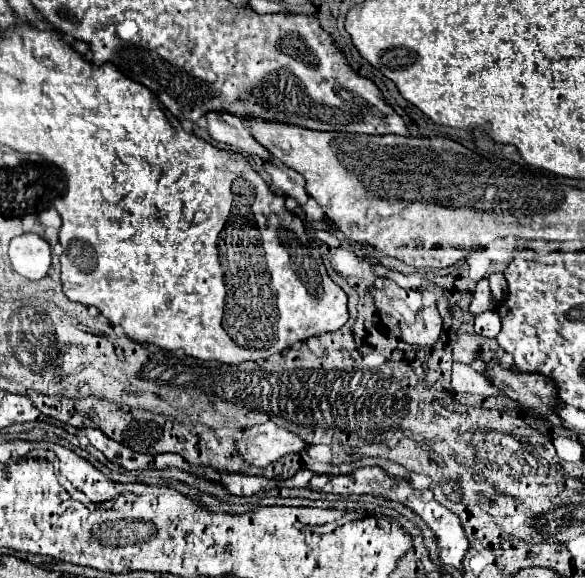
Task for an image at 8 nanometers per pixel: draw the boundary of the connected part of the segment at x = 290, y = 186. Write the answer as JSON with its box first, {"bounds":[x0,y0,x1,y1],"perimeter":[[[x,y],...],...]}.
{"bounds":[264,161,308,205],"perimeter":[[[264,161],[264,169],[270,173],[272,183],[278,187],[280,193],[294,197],[298,201],[298,205],[304,205],[308,195],[304,189],[304,177],[300,177],[294,169],[286,167],[286,165],[272,165],[270,161]]]}

